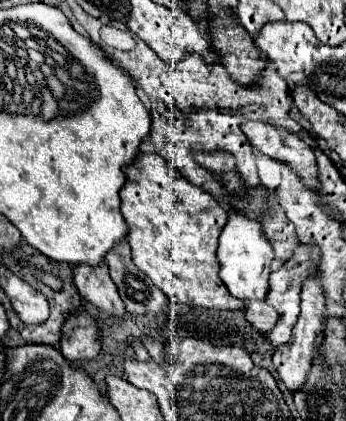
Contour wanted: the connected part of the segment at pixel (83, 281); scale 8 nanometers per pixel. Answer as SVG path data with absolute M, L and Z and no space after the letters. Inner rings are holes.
M101 261L97 267L77 265L73 269L73 275L75 275L75 285L85 301L117 317L125 313L125 305L117 293L115 283L109 277L109 267L105 261Z

